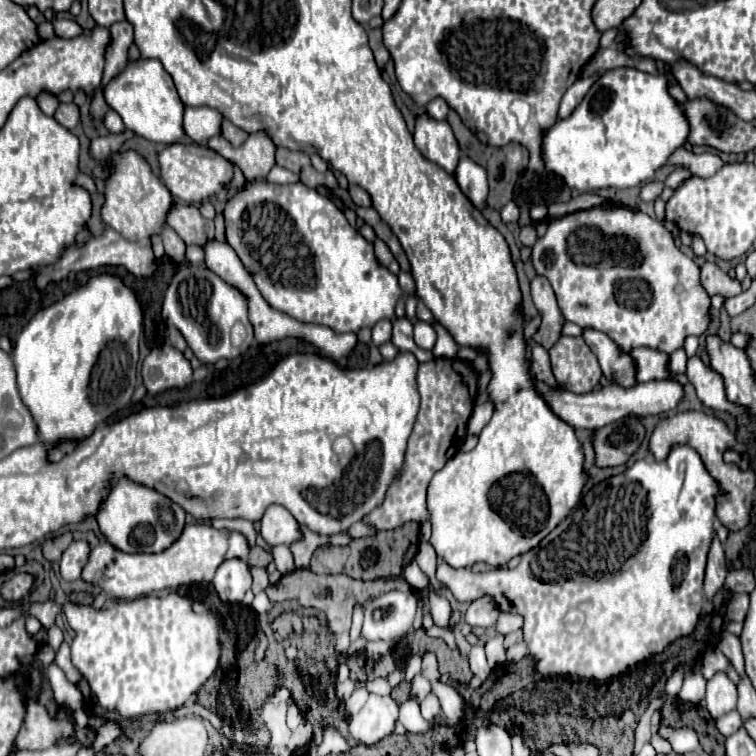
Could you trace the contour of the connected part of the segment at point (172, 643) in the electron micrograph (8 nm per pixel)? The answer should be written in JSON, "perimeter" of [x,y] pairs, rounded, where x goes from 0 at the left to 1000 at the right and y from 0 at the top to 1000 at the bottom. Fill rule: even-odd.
{"perimeter":[[[237,786],[221,788],[189,788],[181,794],[144,799],[134,807],[123,802],[86,799],[91,831],[99,836],[94,852],[94,870],[104,889],[118,902],[120,913],[131,923],[131,931],[142,939],[157,942],[165,952],[179,952],[189,944],[218,944],[239,937],[266,907],[284,892],[292,870],[292,839],[298,831],[292,812],[253,812],[242,807],[242,791]]]}

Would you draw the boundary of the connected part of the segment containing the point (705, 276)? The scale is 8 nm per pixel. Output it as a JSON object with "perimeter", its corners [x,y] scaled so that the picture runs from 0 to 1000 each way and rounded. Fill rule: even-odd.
{"perimeter":[[[933,344],[927,349],[927,370],[930,378],[935,381],[935,386],[940,386],[940,392],[946,389],[956,389],[962,394],[980,389],[980,376],[970,368],[962,365],[962,360],[956,360],[946,347]]]}

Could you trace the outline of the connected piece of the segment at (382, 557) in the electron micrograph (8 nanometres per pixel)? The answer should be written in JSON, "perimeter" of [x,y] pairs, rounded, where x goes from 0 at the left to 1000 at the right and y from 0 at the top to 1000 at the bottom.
{"perimeter":[[[549,690],[536,693],[517,704],[499,704],[493,709],[467,714],[464,722],[459,722],[454,757],[470,767],[493,767],[499,762],[530,759],[536,749],[536,733],[541,730],[541,743],[544,743],[552,733],[552,722],[554,722],[554,693]]]}

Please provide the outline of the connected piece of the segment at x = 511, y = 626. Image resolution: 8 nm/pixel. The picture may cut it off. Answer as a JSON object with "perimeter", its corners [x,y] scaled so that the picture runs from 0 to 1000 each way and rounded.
{"perimeter":[[[663,812],[657,820],[657,836],[673,839],[692,831],[692,817],[687,812]]]}

